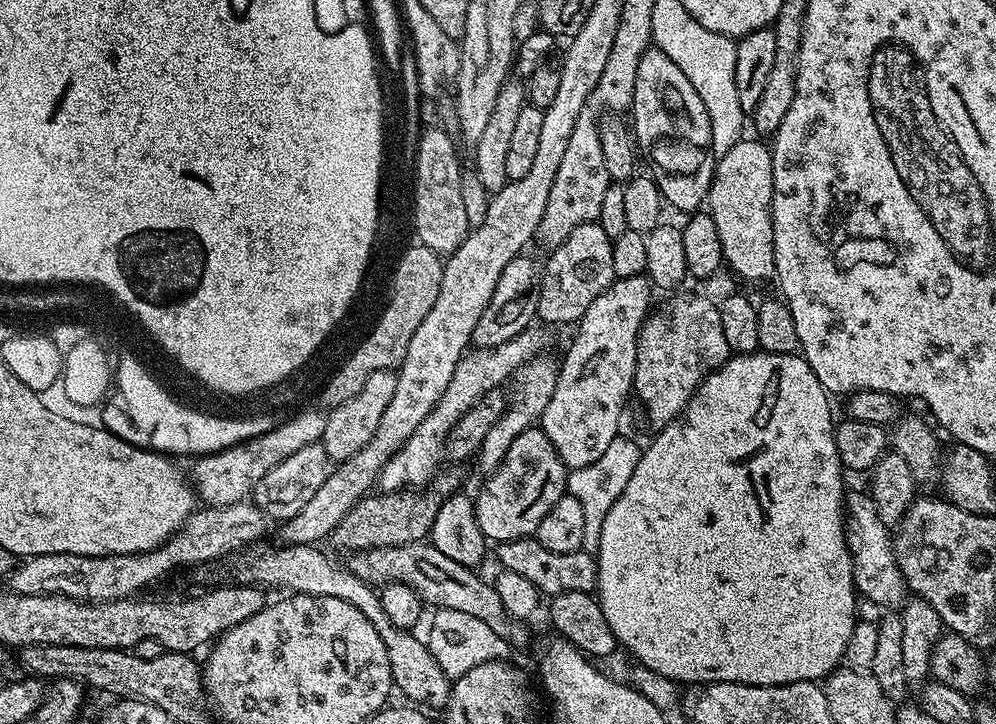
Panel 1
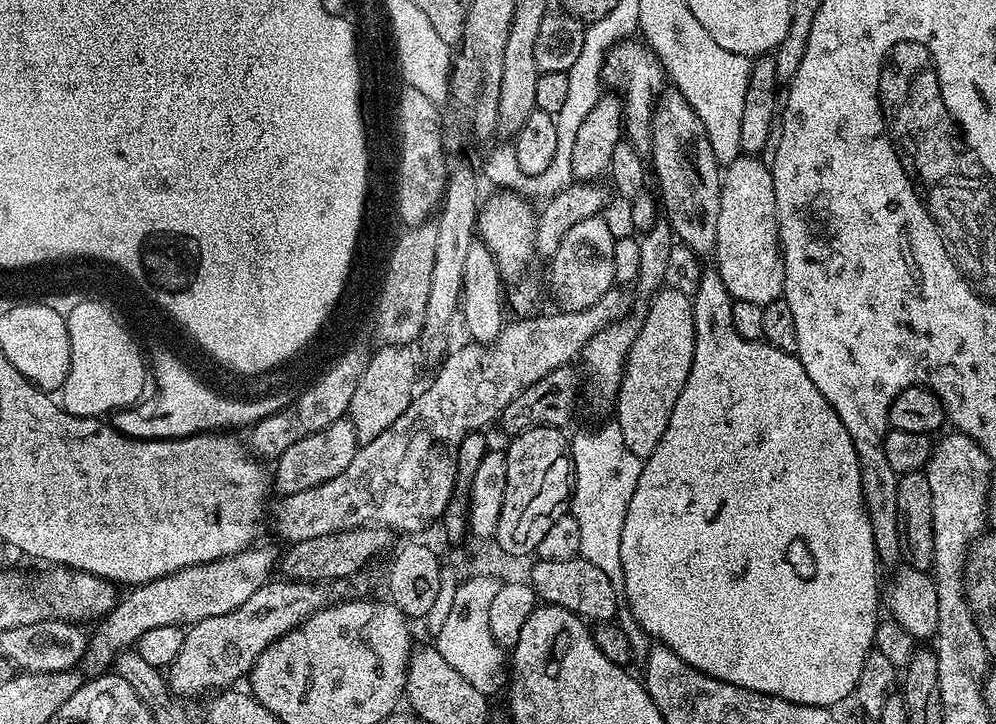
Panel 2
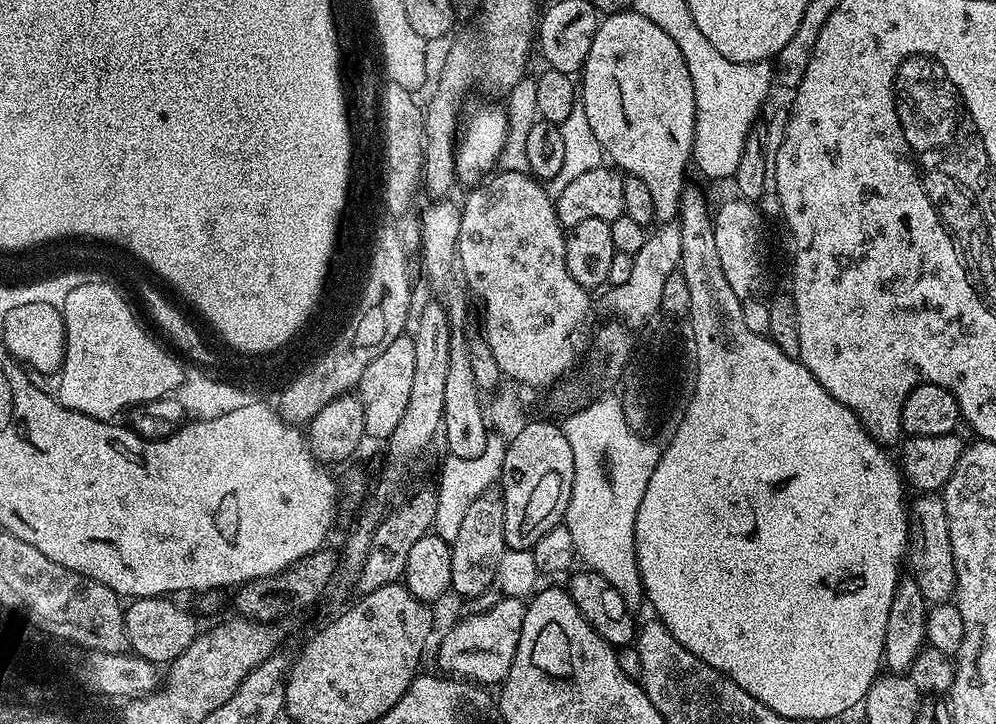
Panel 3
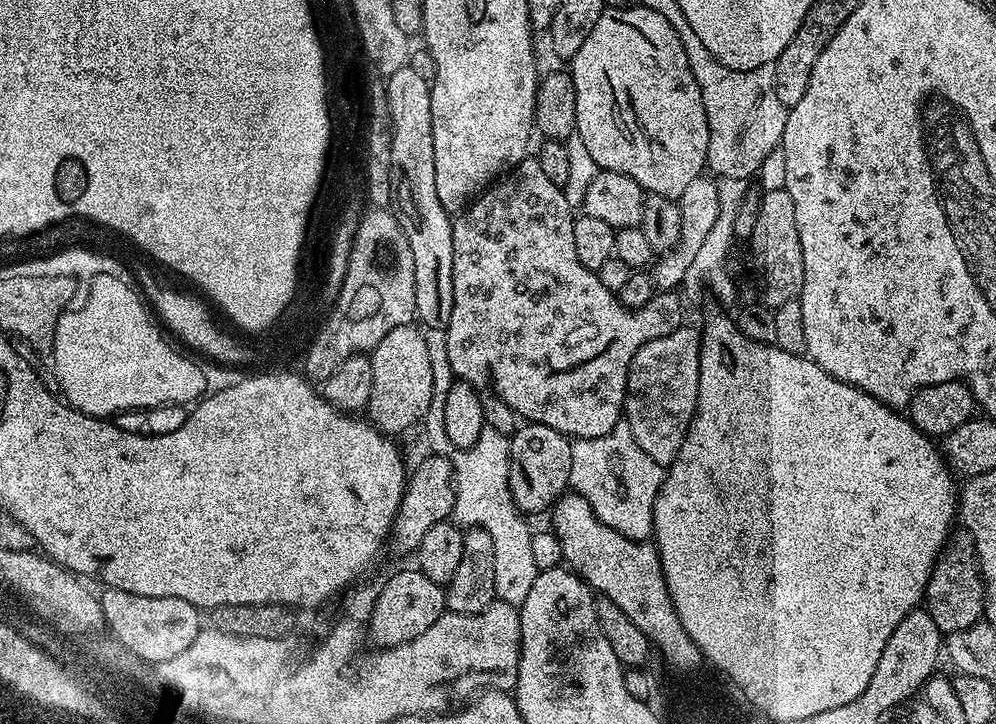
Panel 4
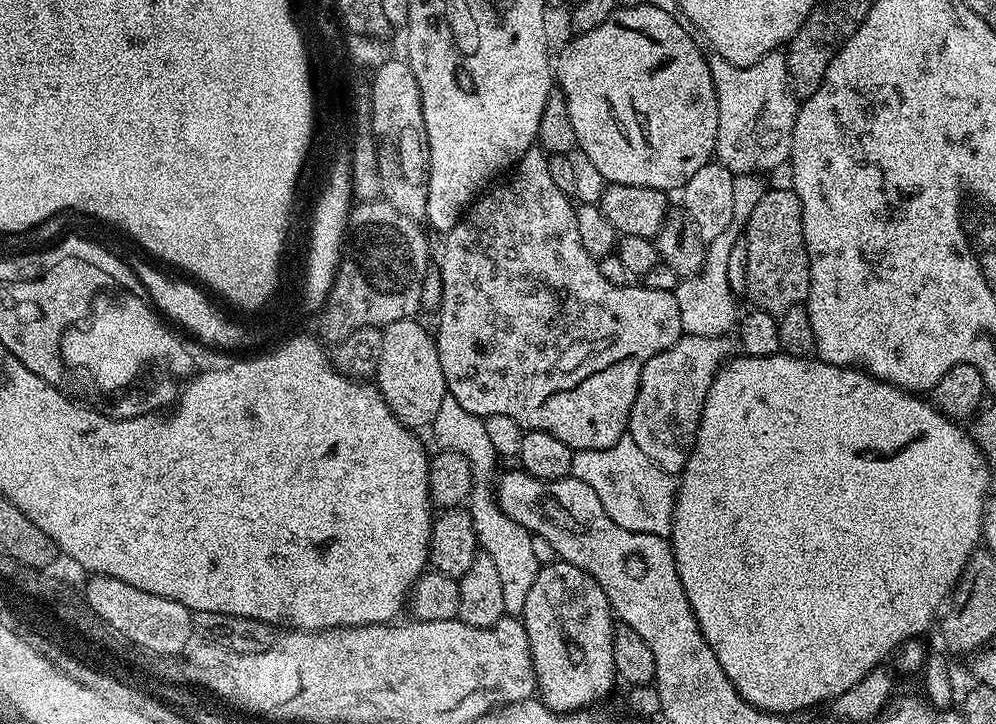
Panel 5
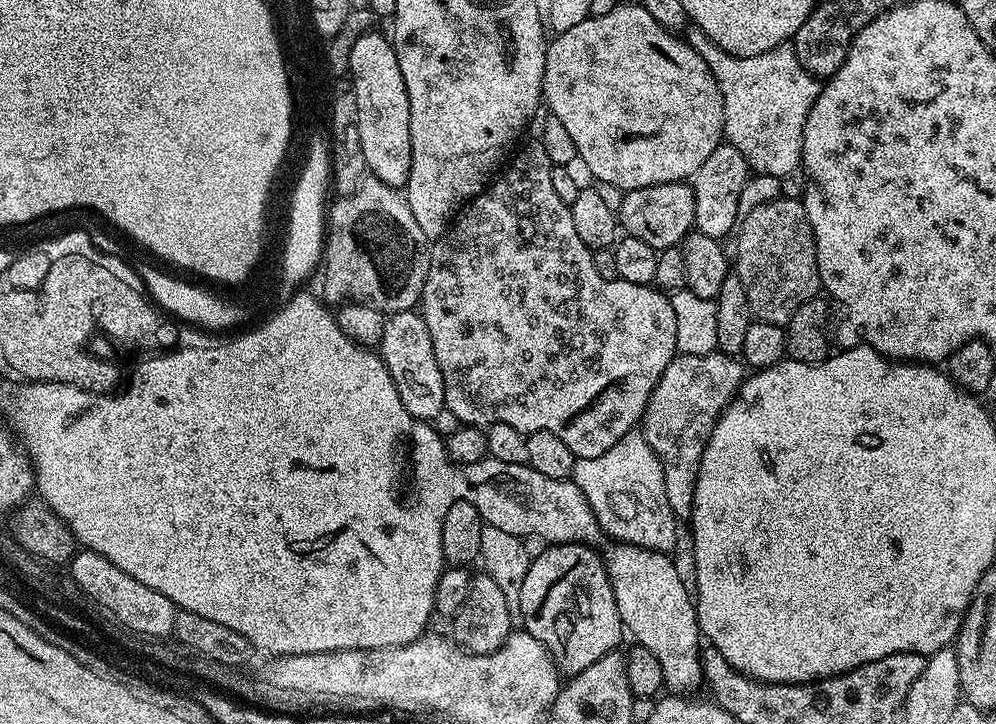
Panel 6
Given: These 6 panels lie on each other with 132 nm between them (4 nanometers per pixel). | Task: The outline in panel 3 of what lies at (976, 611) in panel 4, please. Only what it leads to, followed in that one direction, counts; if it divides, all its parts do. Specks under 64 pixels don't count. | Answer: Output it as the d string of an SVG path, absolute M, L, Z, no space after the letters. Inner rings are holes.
M920 494L910 504L908 517L908 543L906 564L910 575L918 582L925 600L932 604L943 604L953 599L956 591L956 571L954 554L950 546L950 522L946 518L946 506L943 499L936 494Z

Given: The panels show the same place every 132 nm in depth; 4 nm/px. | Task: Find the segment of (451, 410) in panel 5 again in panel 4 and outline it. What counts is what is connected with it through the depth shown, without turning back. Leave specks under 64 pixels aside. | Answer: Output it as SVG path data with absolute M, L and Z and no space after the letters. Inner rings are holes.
M441 379L434 386L432 401L422 421L422 429L428 435L428 444L433 453L444 456L456 471L456 501L452 516L468 516L473 528L486 530L494 538L494 590L504 602L519 602L530 594L530 586L536 581L537 568L534 553L530 550L533 529L522 518L522 513L512 500L508 489L508 445L509 437L498 434L498 430L484 427L478 442L469 448L459 448L450 442L444 425L444 399L453 381Z

